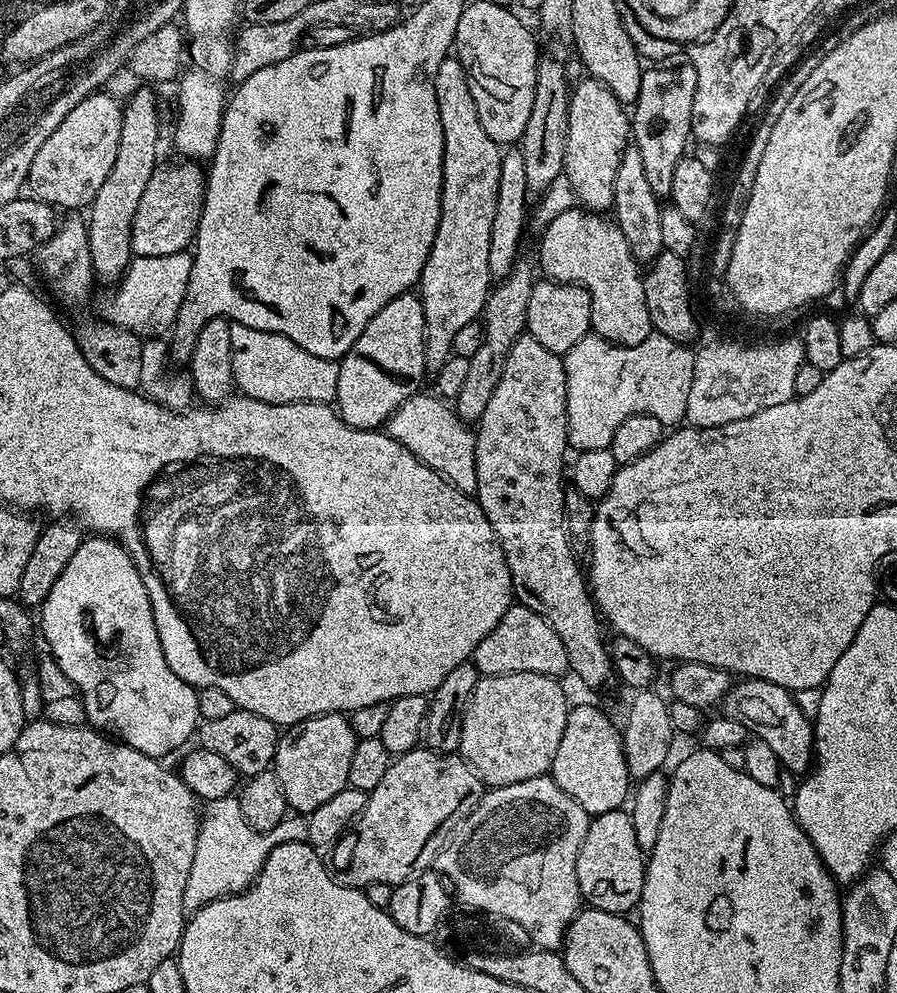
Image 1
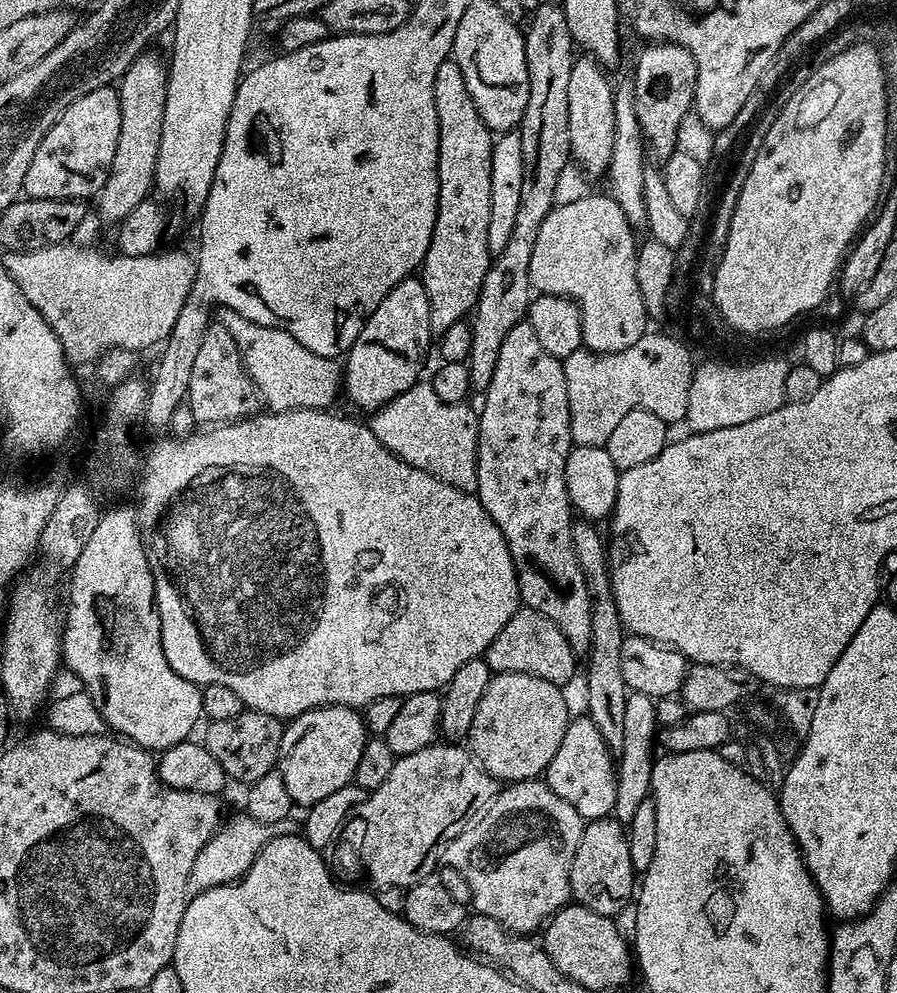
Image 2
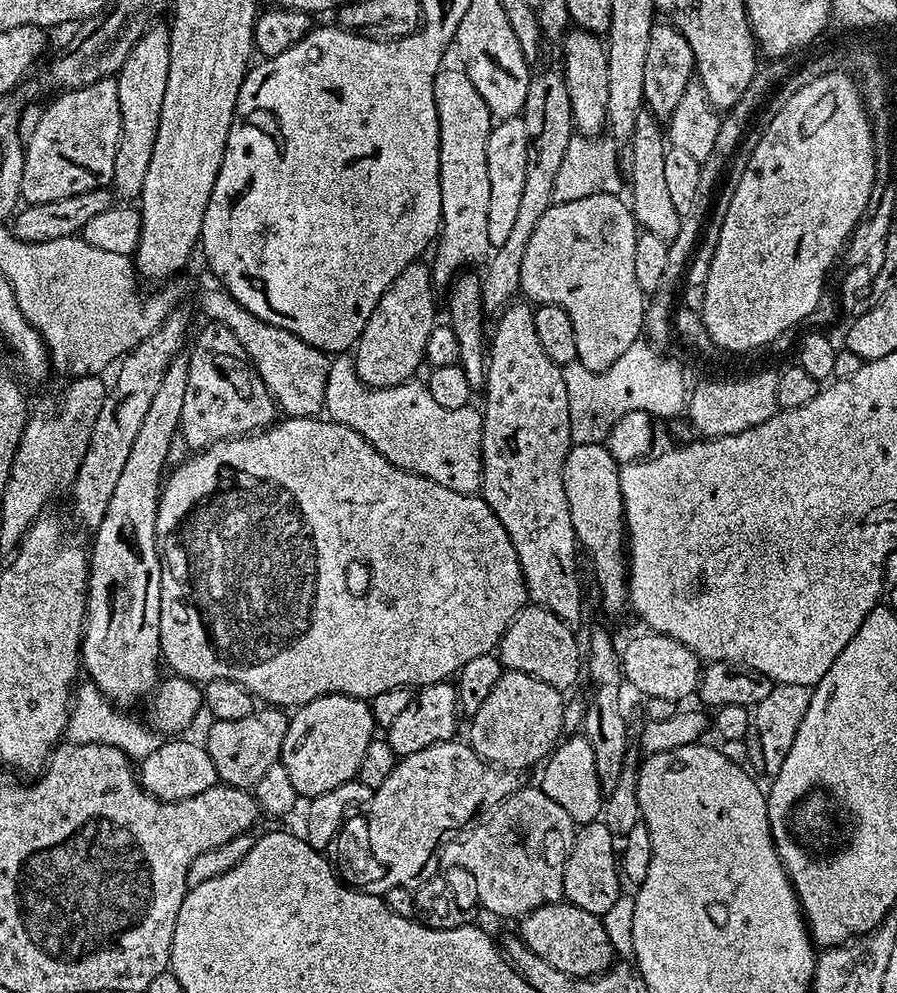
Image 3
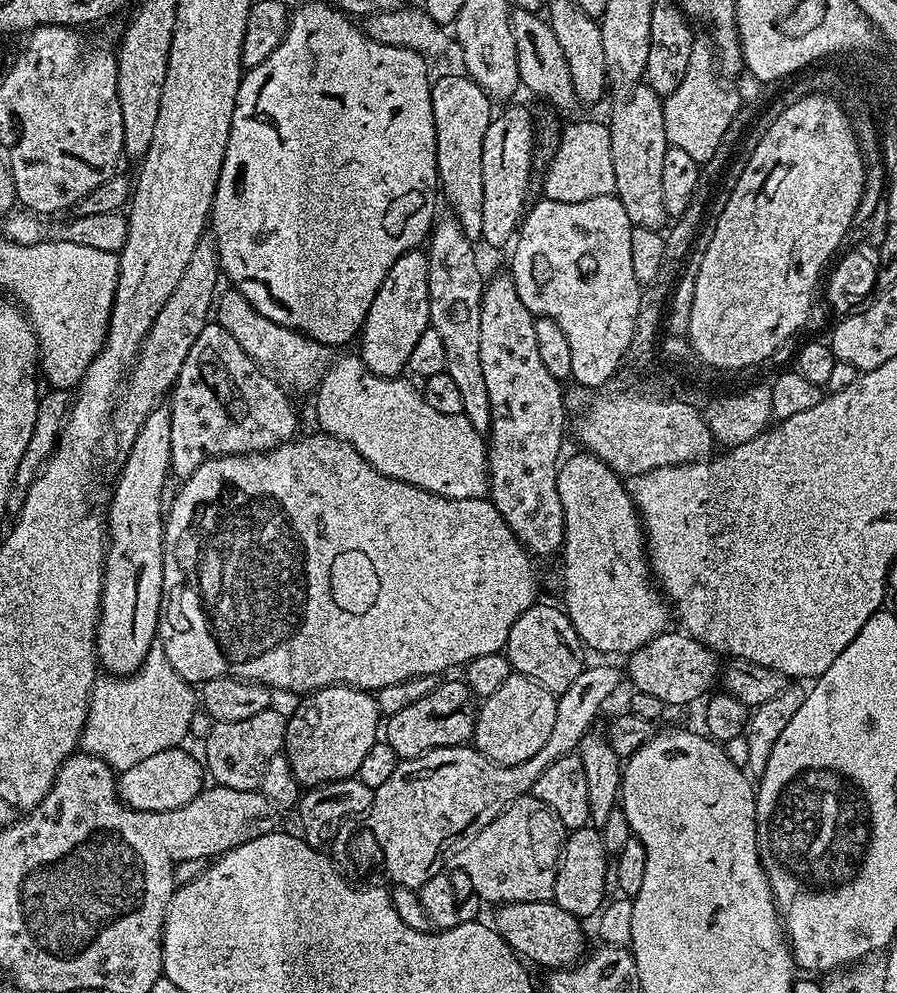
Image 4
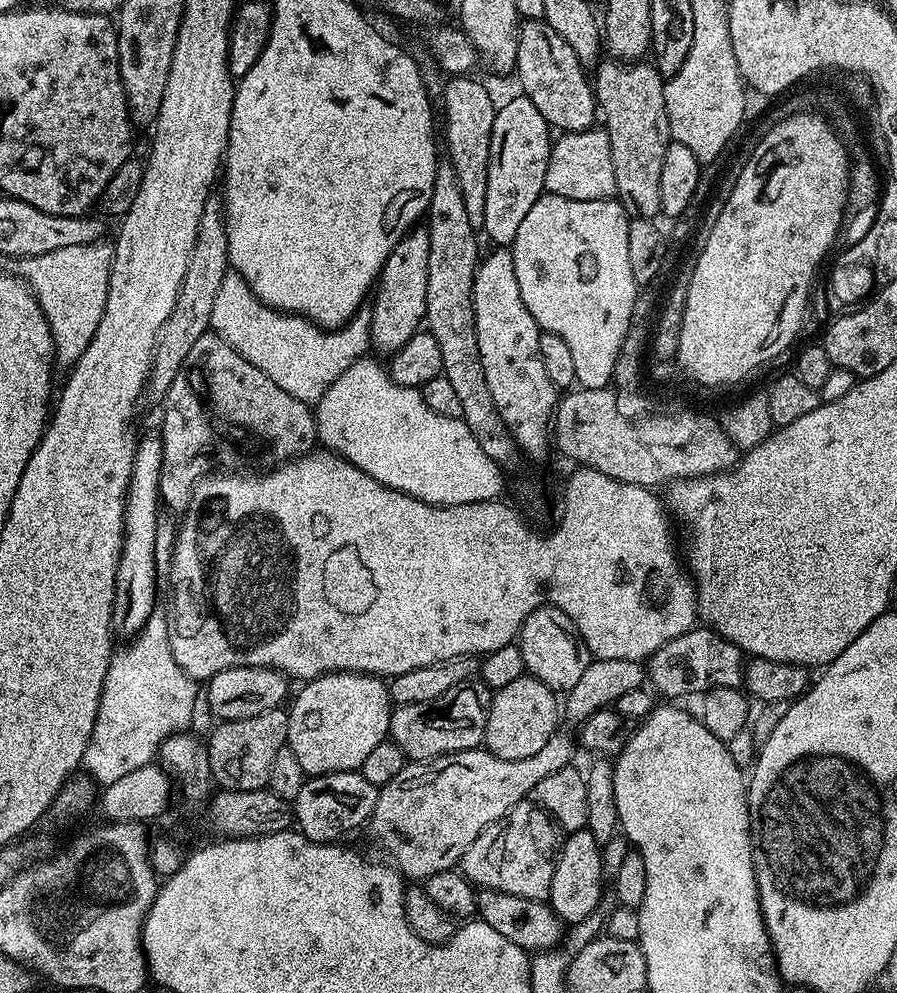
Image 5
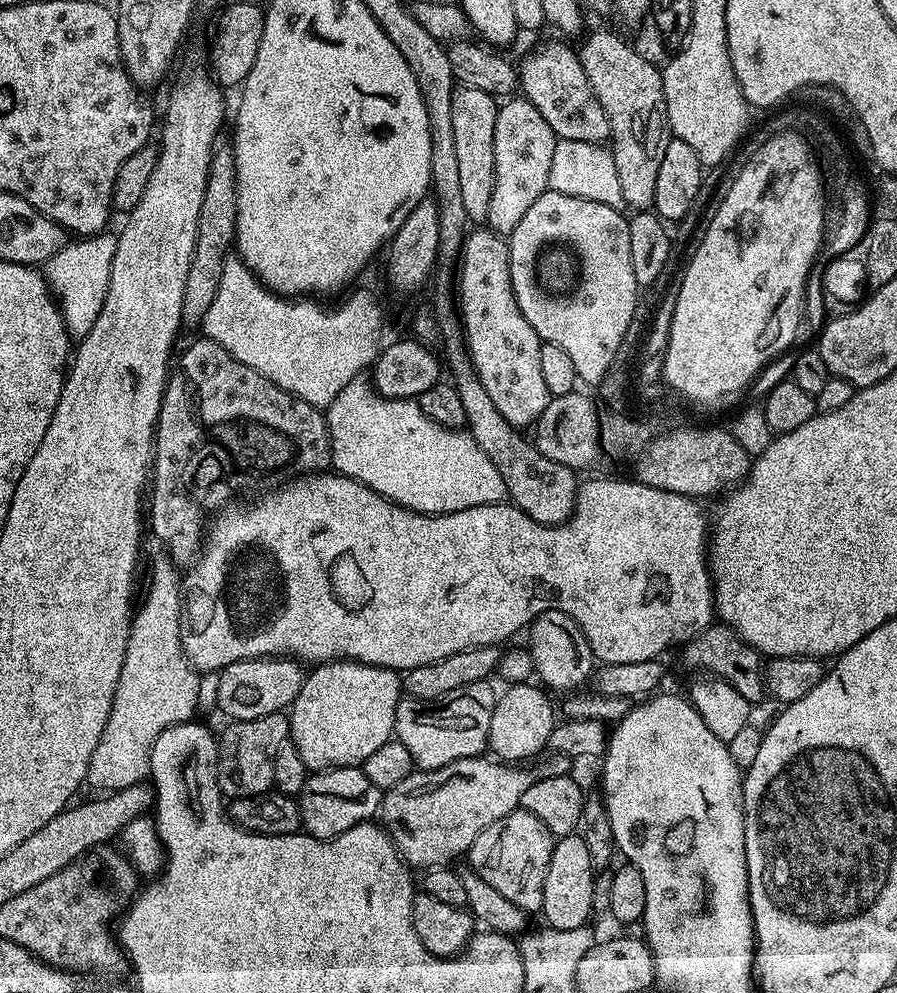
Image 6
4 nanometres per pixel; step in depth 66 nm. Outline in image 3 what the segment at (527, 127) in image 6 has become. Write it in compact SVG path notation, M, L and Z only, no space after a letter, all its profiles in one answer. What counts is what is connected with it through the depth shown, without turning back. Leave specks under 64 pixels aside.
M511 116L493 123L492 133L486 142L486 171L490 173L490 210L486 210L486 227L490 233L492 248L495 249L502 246L502 242L506 242L511 233L526 179L526 126L520 116Z

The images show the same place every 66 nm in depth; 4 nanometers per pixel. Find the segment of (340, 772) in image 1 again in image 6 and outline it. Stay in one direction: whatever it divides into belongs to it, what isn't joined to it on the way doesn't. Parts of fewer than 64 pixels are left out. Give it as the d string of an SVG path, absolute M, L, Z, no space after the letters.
M330 660L315 665L305 675L304 684L290 709L290 739L309 770L354 768L386 741L393 739L396 707L402 699L402 680L391 668L360 664L357 660Z

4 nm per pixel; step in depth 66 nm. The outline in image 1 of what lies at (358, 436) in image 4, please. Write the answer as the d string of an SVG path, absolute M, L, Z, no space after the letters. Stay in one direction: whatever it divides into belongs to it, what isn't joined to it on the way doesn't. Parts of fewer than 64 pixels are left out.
M419 392L399 407L389 420L386 430L406 446L420 461L440 473L456 489L475 495L477 488L476 439L469 425L439 397Z

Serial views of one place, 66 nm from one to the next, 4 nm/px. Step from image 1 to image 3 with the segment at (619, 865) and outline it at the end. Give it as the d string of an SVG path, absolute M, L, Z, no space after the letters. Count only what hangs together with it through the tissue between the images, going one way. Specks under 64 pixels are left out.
M603 822L583 825L576 833L576 842L564 864L563 899L590 914L604 918L620 896L620 884L622 885L622 877L618 863L618 844L611 830Z

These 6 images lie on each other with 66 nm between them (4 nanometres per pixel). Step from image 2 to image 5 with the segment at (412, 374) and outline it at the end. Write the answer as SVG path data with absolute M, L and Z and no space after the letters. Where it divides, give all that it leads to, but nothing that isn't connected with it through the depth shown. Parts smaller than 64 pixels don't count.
M417 226L394 246L374 288L373 304L370 304L372 343L385 354L396 352L410 342L415 332L421 331L426 314L426 278L430 278L430 238L427 227Z

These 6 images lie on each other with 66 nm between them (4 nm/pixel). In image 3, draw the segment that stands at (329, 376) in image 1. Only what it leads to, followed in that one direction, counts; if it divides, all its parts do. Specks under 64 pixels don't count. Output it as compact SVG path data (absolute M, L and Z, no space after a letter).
M211 270L205 271L205 276L200 286L200 312L208 322L215 322L226 326L238 338L244 347L248 361L262 378L266 390L274 398L277 409L285 417L289 416L314 416L319 417L324 409L326 398L326 382L330 363L327 352L302 342L294 334L282 330L278 326L270 326L262 322L250 310L246 310L229 292L221 285L220 280Z

